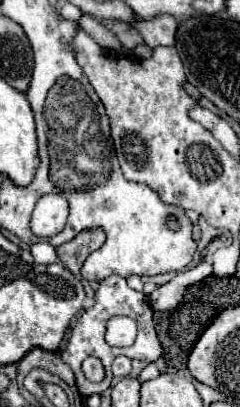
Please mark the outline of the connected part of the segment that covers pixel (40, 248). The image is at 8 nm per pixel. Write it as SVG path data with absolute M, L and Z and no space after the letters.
M37 242L31 246L35 264L53 264L57 262L57 250L49 242Z

